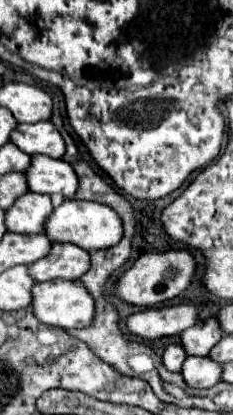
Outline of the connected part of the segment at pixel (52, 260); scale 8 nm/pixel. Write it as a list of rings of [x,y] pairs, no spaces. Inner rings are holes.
[[[55,243],[47,257],[35,261],[35,265],[29,265],[29,273],[35,281],[53,281],[53,279],[77,281],[83,273],[87,273],[87,267],[91,267],[87,251],[79,249],[77,245]],[[65,273],[77,273],[77,275],[65,275]]]

